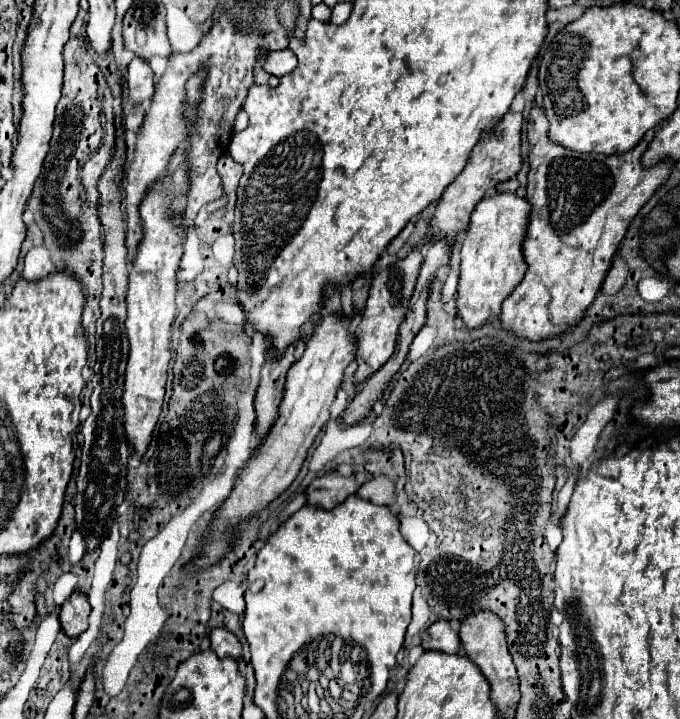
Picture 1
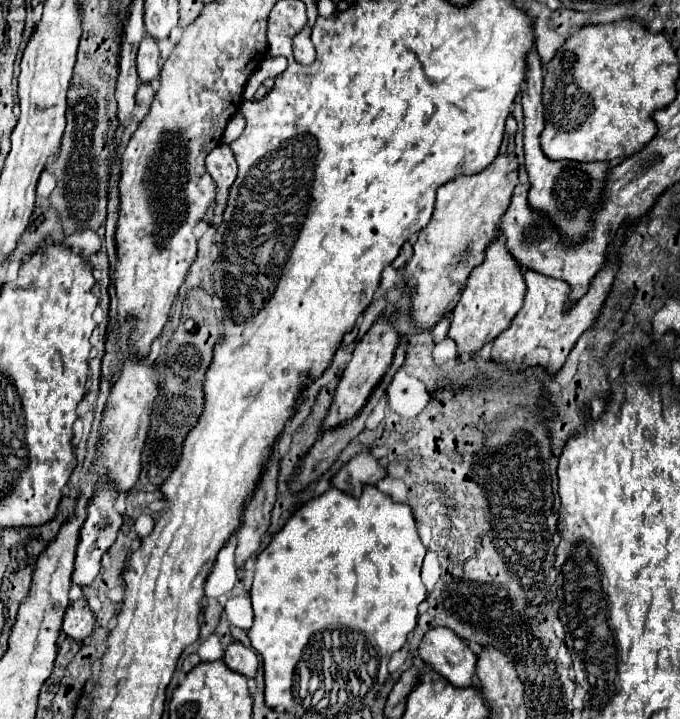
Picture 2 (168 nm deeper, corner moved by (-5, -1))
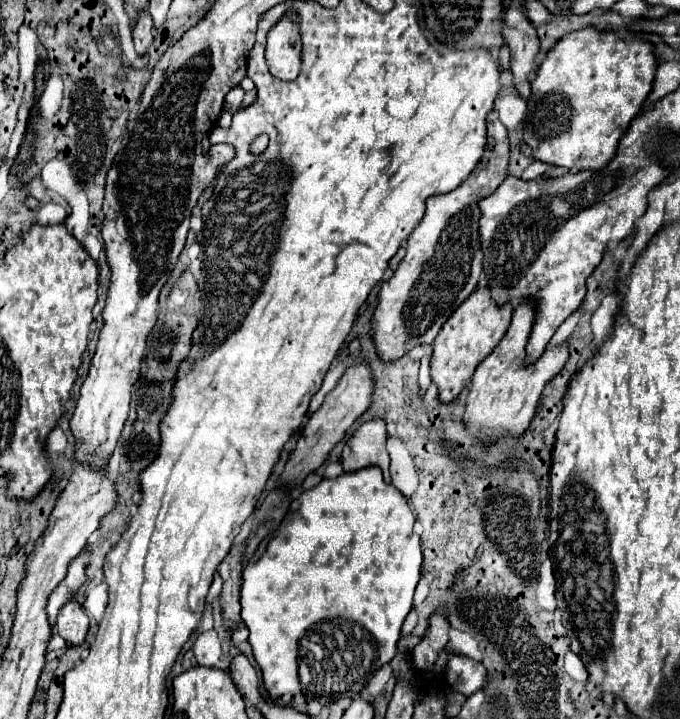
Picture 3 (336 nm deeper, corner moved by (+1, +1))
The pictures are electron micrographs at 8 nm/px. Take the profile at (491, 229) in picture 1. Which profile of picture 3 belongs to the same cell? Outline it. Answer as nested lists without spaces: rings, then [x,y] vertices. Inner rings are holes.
[[[477,286],[469,294],[469,298],[443,324],[441,332],[433,342],[433,356],[431,356],[431,378],[437,384],[439,398],[443,402],[451,402],[461,394],[461,390],[465,388],[465,380],[473,376],[477,364],[485,356],[489,356],[491,350],[499,344],[499,340],[505,336],[513,308],[515,308],[513,302],[497,304],[487,286]]]

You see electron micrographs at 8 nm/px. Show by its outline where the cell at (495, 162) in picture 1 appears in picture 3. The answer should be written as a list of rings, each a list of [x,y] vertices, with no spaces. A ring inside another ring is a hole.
[[[493,110],[487,116],[487,150],[473,174],[455,190],[427,198],[427,212],[407,240],[407,254],[399,268],[379,290],[379,304],[373,316],[375,348],[383,360],[395,360],[419,344],[431,344],[455,306],[475,290],[481,276],[481,242],[477,202],[493,194],[507,178],[509,140],[507,128]]]

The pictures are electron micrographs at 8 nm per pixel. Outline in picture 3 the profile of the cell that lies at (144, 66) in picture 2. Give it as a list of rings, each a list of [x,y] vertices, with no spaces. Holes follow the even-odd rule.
[[[143,14],[143,18],[139,18],[139,22],[133,28],[133,42],[135,42],[135,50],[139,56],[145,56],[153,44],[153,22],[149,14]]]

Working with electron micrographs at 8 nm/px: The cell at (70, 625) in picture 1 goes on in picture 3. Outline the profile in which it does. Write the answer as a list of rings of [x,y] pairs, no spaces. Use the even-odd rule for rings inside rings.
[[[77,600],[67,602],[57,616],[57,624],[55,624],[57,632],[65,638],[65,642],[69,646],[77,646],[83,644],[87,630],[89,630],[89,618],[83,610],[83,606]]]

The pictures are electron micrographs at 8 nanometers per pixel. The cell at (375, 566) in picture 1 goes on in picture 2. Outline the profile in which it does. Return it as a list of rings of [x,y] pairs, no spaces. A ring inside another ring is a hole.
[[[365,484],[361,496],[351,496],[351,494],[345,494],[341,492],[339,488],[331,486],[325,494],[321,494],[319,498],[313,498],[309,502],[305,502],[289,520],[287,524],[273,536],[271,540],[271,546],[267,546],[259,558],[257,558],[257,564],[255,564],[255,580],[253,580],[253,590],[251,590],[251,602],[253,602],[253,612],[255,612],[255,622],[249,630],[249,638],[251,638],[251,644],[253,648],[261,654],[263,658],[263,668],[265,672],[295,672],[297,668],[297,662],[301,660],[301,654],[305,650],[305,646],[309,642],[319,642],[323,640],[323,646],[331,646],[331,656],[335,660],[335,666],[333,666],[333,672],[337,676],[337,680],[341,678],[345,682],[345,670],[351,670],[351,676],[355,676],[357,680],[361,680],[367,688],[369,688],[369,694],[377,692],[385,678],[387,678],[387,662],[391,658],[393,652],[397,652],[405,642],[407,642],[407,636],[409,632],[415,628],[417,624],[417,606],[425,600],[425,588],[423,588],[423,582],[421,582],[421,564],[423,564],[423,558],[425,558],[425,546],[419,538],[419,532],[417,532],[417,524],[413,520],[413,512],[407,504],[401,504],[401,502],[393,502],[391,496],[383,494],[381,490],[377,490],[375,486],[369,486]]]

